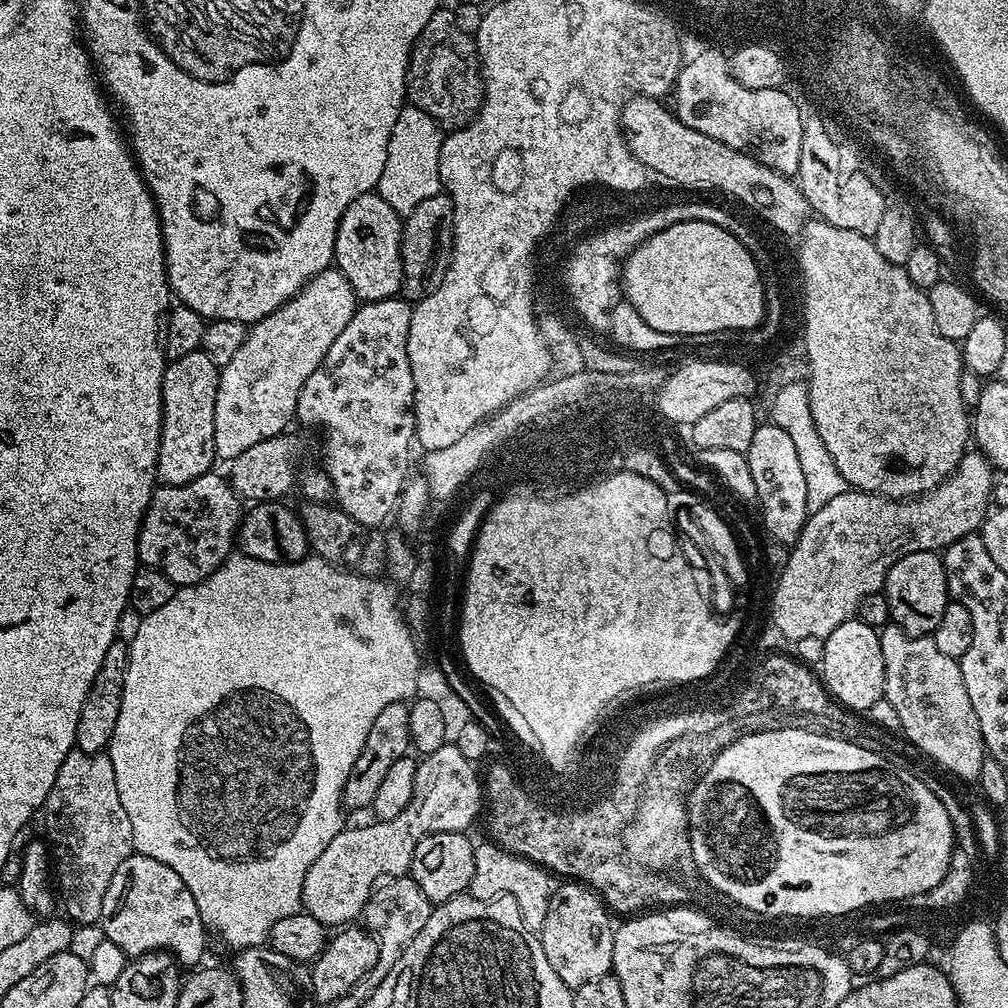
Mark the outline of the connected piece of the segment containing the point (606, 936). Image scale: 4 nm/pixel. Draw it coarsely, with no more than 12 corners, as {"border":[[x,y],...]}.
{"border":[[591,887],[553,891],[538,939],[575,990],[612,970],[613,917]]}

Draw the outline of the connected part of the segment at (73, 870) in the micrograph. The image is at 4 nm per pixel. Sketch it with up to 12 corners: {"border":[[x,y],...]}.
{"border":[[72,751],[42,809],[58,900],[95,925],[134,852],[104,752]]}

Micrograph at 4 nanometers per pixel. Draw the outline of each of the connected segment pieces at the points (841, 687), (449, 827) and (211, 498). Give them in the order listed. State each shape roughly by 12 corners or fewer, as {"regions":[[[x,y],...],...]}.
{"regions":[[[858,618],[824,637],[818,668],[845,709],[884,699],[880,634]],[[455,742],[416,765],[398,818],[346,826],[302,908],[348,926],[430,834],[469,831],[482,776]],[[218,472],[163,485],[138,560],[174,585],[233,555],[242,501]]]}

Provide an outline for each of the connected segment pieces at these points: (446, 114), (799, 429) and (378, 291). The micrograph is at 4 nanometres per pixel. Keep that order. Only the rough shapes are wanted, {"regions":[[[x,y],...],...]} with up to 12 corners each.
{"regions":[[[441,6],[412,48],[409,105],[450,130],[480,111],[475,37]],[[805,381],[769,403],[771,423],[797,448],[814,513],[849,487],[830,458]],[[373,190],[342,214],[335,267],[357,301],[403,289],[401,213]]]}

